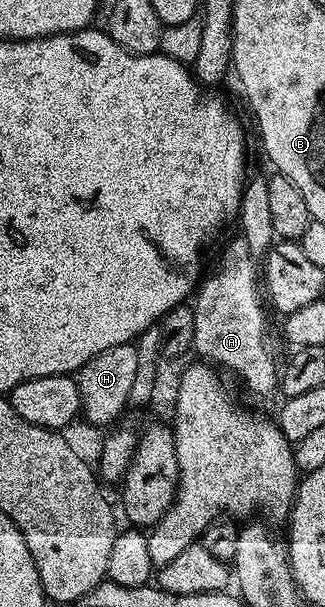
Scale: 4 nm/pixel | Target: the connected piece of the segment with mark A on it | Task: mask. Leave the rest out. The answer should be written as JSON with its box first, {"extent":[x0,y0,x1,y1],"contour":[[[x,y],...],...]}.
{"extent":[191,237,279,399],"contour":[[[234,237],[217,255],[213,268],[200,280],[191,306],[195,313],[195,337],[193,351],[204,362],[220,369],[230,371],[257,399],[265,399],[279,387],[279,367],[273,364],[273,355],[265,344],[265,311],[261,308],[263,295],[259,290],[259,269],[253,265],[255,256],[249,252],[244,239]]]}

